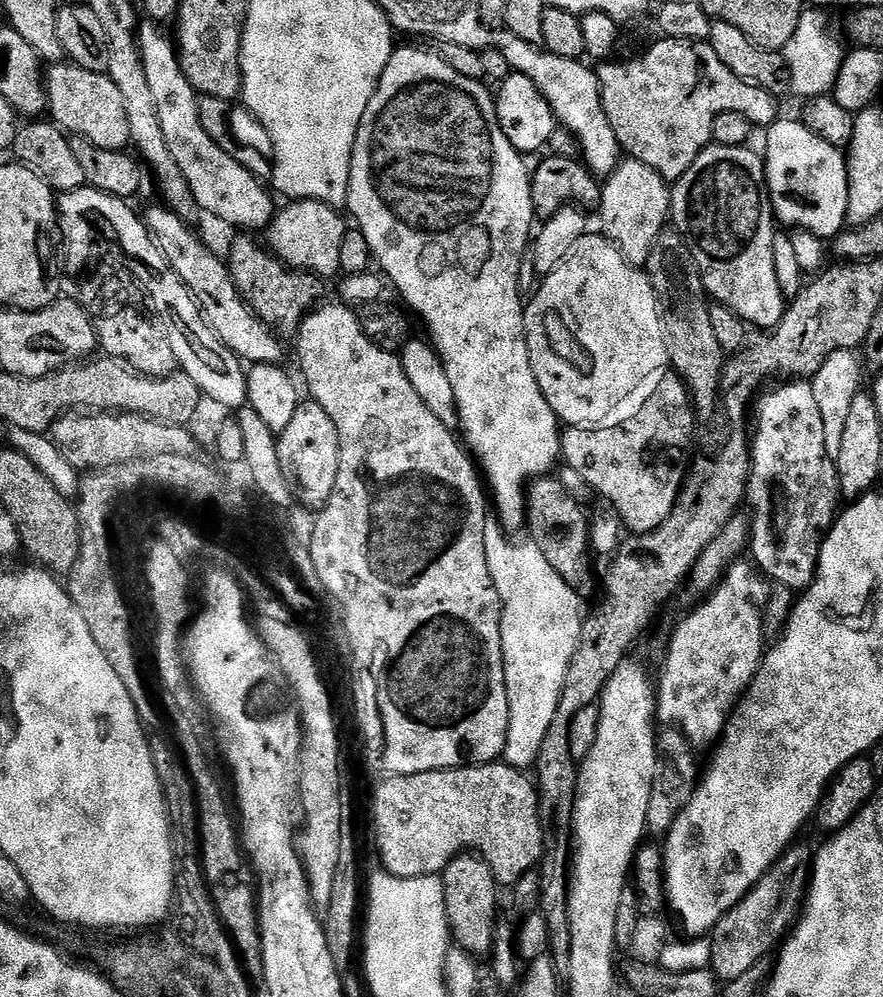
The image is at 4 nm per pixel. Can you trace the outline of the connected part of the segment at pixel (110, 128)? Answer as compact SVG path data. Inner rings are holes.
M56 62L47 69L44 78L46 112L65 133L81 136L102 150L115 152L129 147L132 135L126 122L126 105L112 79L103 72L86 70L71 62Z

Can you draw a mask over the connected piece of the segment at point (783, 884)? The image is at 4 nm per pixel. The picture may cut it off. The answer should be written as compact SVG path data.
M793 843L785 849L764 877L712 929L710 970L716 975L717 981L742 978L742 974L746 974L746 970L750 970L754 962L775 953L781 941L789 935L802 908L814 859L813 849L800 843Z

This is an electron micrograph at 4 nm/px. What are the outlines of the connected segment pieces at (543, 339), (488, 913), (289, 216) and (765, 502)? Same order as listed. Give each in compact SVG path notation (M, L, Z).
M589 234L581 238L574 246L574 250L564 261L556 267L549 276L543 277L539 281L540 289L536 292L536 297L527 301L524 310L524 333L526 334L526 346L530 356L530 366L534 370L534 378L538 378L538 386L544 392L546 402L554 410L557 420L568 417L568 423L575 421L598 422L611 417L612 408L618 406L619 400L624 397L632 388L645 383L656 373L661 366L668 362L668 351L664 345L664 331L660 321L660 303L654 294L654 288L650 286L650 278L647 271L641 270L637 265L627 264L624 255L617 250L615 244L603 234Z
M475 854L455 856L444 867L444 905L448 929L457 946L473 958L487 957L492 950L492 940L496 937L496 891L498 885L490 866Z
M298 200L288 202L284 209L277 211L272 217L272 223L266 229L267 247L272 255L279 258L289 268L298 268L302 272L315 272L321 278L329 278L328 276L337 275L340 272L340 256L342 247L342 238L346 231L346 223L340 217L341 213L337 209L331 208L329 204L323 204L317 200Z
M796 378L791 382L777 384L780 385L769 392L761 391L754 404L754 423L750 428L752 469L748 473L746 491L746 508L748 506L749 512L747 515L750 517L748 542L755 567L769 581L777 580L784 588L803 590L811 586L816 577L816 567L820 564L820 548L838 515L836 503L841 503L842 497L837 480L836 461L826 450L822 422L818 406L814 402L811 383L807 379Z

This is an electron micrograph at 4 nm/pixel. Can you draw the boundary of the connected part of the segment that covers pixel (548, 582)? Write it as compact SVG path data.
M499 519L485 520L486 566L490 566L490 578L500 595L500 646L509 706L502 760L511 768L523 769L524 712L551 714L558 706L566 666L570 666L574 646L578 646L581 597L546 562L546 554L531 539L511 540L507 535L511 536Z

